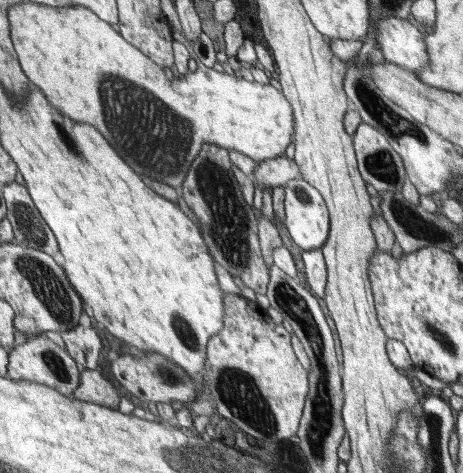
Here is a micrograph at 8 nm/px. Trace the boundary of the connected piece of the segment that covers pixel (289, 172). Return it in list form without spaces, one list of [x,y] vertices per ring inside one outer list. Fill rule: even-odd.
[[[282,155],[257,163],[255,173],[251,177],[256,184],[266,184],[273,188],[276,186],[286,186],[291,180],[301,178],[299,164]]]

